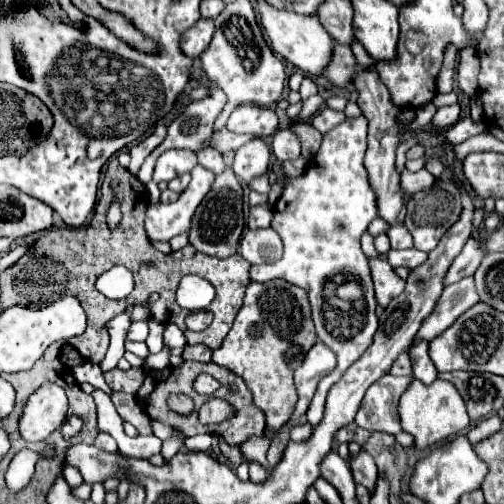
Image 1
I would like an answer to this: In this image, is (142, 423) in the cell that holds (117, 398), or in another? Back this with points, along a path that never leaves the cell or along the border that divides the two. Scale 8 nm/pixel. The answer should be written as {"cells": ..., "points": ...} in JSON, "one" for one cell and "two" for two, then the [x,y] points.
{"cells":"one","points":[[131,408]]}

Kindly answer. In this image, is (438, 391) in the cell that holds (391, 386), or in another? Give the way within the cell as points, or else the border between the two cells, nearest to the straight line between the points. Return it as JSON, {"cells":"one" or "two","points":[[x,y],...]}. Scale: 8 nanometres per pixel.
{"cells":"two","points":[[401,431],[397,410],[398,401],[413,378]]}

